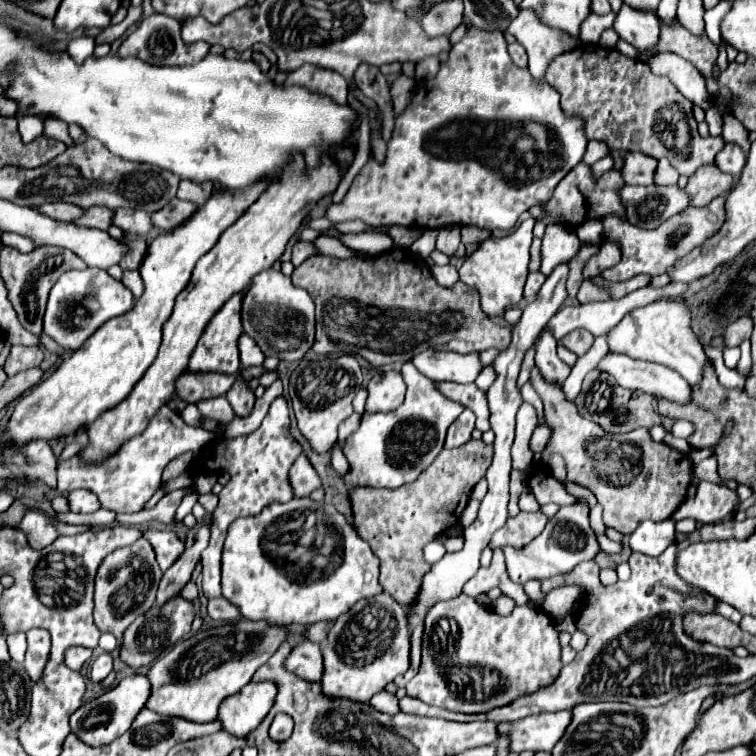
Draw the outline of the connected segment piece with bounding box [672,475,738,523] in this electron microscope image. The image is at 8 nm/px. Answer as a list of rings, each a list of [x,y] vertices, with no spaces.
[[[692,475],[692,485],[696,487],[696,497],[686,499],[676,509],[676,515],[672,515],[674,521],[690,517],[698,523],[720,523],[728,517],[734,503],[738,501],[738,495],[726,485],[702,481],[696,475]]]

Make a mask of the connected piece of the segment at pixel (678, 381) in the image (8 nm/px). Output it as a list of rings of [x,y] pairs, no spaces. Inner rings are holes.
[[[608,353],[600,359],[596,369],[612,375],[620,387],[640,389],[652,395],[660,395],[668,401],[690,401],[692,389],[688,381],[670,367],[664,367],[660,363],[638,361],[620,353]]]

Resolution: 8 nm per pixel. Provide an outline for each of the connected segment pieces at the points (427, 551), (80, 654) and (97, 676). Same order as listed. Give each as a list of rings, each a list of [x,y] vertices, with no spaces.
[[[432,541],[432,543],[428,543],[428,545],[424,547],[424,557],[426,557],[428,563],[440,561],[440,559],[444,557],[444,553],[446,553],[446,549],[444,549],[442,541]]]
[[[72,647],[67,649],[64,655],[64,663],[66,667],[70,667],[72,671],[80,671],[84,667],[84,663],[92,657],[92,649],[86,647]]]
[[[100,653],[92,665],[92,681],[102,681],[112,671],[112,655]]]

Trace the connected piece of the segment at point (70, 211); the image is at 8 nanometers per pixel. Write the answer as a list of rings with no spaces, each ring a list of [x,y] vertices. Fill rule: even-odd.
[[[44,203],[44,205],[38,205],[36,207],[38,211],[44,211],[44,215],[48,215],[50,219],[56,219],[56,221],[72,221],[76,217],[80,217],[84,211],[72,203]]]

